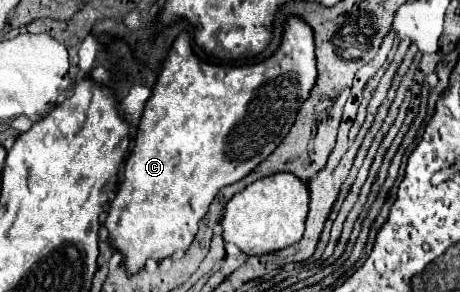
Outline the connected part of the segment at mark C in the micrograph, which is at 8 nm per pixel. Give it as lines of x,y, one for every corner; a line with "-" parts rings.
288,18
282,46
274,54
274,58
268,58
268,60
258,62
258,64
252,64
252,66
214,66
214,64
202,62
200,58
196,58
192,54
188,34
180,34
176,38
176,42
172,44
172,48
168,52
168,58
164,62
164,68
162,68
162,72
160,72
154,88
152,88
152,96
150,96
150,100
144,106
144,112
142,112
142,118
140,118
140,124
138,124
138,132
134,136
134,148
132,148
132,152
130,152
126,164
124,164
124,180
120,182
120,190
116,192
116,198
110,202
110,210
108,210
108,216
104,220
104,226
108,228
108,234
110,234
110,244
112,244
114,250
118,250
122,254
122,266
126,268
126,274
128,276
138,274
146,266
146,260
148,258
160,262
164,258
170,258
176,252
186,252
190,248
190,244
192,244
192,240
196,236
196,230
198,230
198,222
208,212
208,206
210,206
212,198
218,194
220,188
242,180
266,156
272,154
272,150
282,142
282,138
292,128
294,118
298,114
298,108
308,98
308,92
312,90
312,84
314,82
316,82
316,56
314,56
312,28
308,28
308,24
304,24
302,20
296,20
296,18

